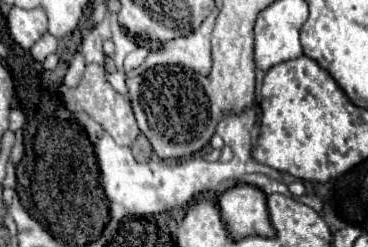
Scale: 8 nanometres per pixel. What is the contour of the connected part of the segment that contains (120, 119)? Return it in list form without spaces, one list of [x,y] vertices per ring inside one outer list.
[[[88,64],[86,66],[86,74],[82,78],[82,84],[78,88],[66,88],[64,84],[59,85],[58,94],[64,106],[70,110],[70,112],[78,112],[78,110],[84,110],[88,112],[104,130],[108,130],[108,134],[118,142],[118,144],[124,144],[124,146],[130,146],[136,136],[140,134],[138,130],[138,124],[136,124],[136,118],[134,118],[134,112],[130,108],[130,100],[118,92],[114,92],[114,88],[108,84],[106,80],[106,74],[104,74],[104,68],[98,66],[98,64]]]

